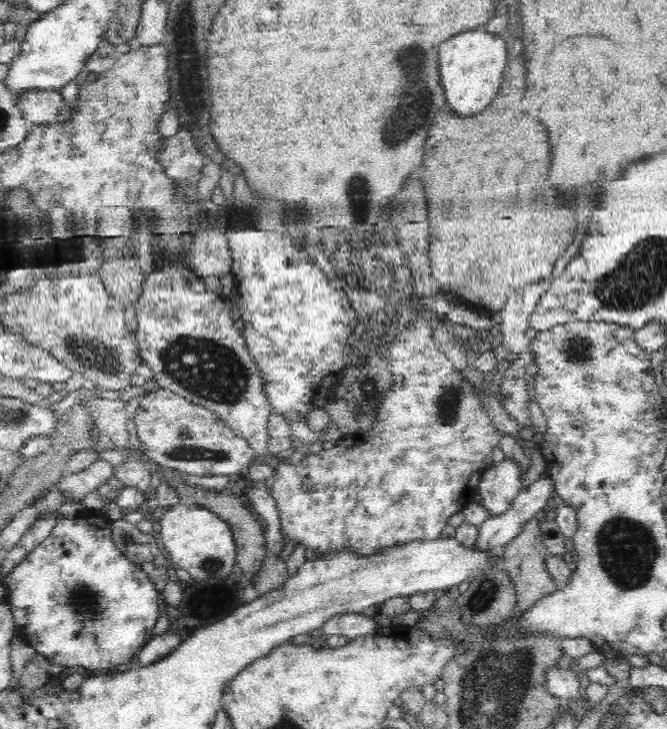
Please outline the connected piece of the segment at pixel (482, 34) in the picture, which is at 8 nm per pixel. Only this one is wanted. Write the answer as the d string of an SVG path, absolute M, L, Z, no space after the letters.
M481 28L440 44L440 84L456 116L476 116L496 98L505 76L507 56L504 38Z

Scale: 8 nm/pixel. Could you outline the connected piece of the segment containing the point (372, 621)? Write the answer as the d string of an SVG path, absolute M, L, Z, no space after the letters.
M364 612L337 614L325 620L318 633L323 636L342 635L355 639L373 633L378 628L378 618L374 618L374 615L366 615Z

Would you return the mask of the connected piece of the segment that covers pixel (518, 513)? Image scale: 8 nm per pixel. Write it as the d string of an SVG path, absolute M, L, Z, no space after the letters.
M544 470L538 480L530 484L528 488L521 489L513 500L512 506L504 514L496 517L488 517L481 525L478 525L476 542L473 544L476 552L493 552L494 548L502 546L504 548L508 541L520 532L523 522L534 515L541 514L544 507L548 507L548 500L556 496L556 487L549 472Z

